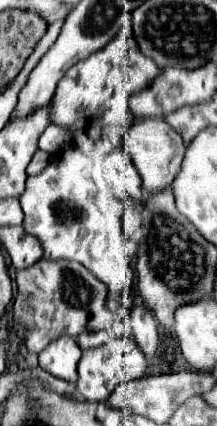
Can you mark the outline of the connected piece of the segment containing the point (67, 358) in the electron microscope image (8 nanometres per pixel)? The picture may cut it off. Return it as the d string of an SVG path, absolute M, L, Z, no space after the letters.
M64 335L54 339L40 355L40 367L44 367L44 371L48 371L50 375L76 383L78 379L78 361L80 361L80 347L76 343L76 339Z

